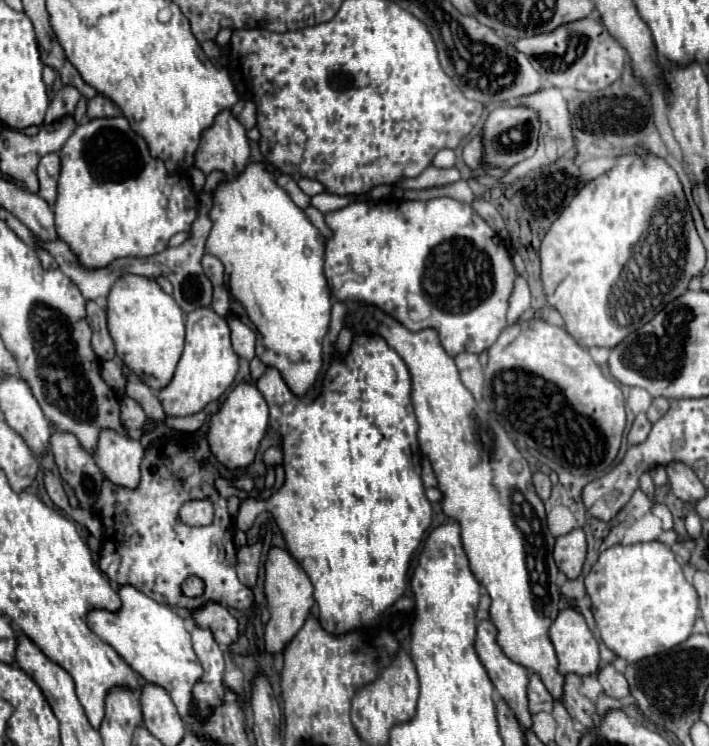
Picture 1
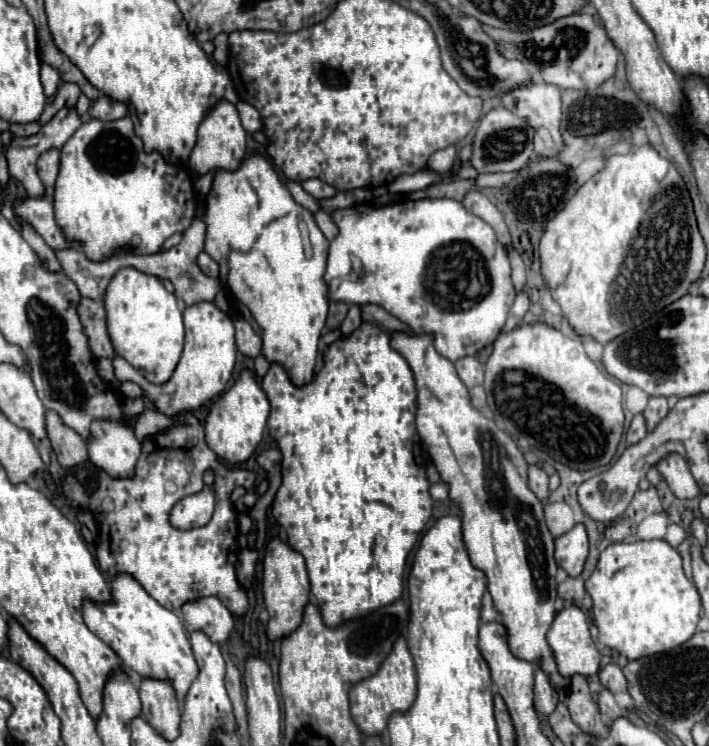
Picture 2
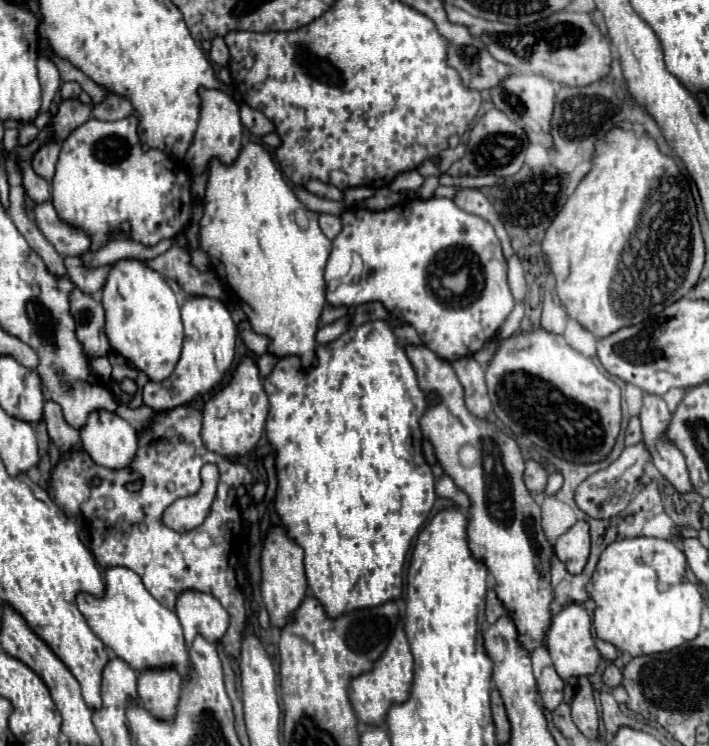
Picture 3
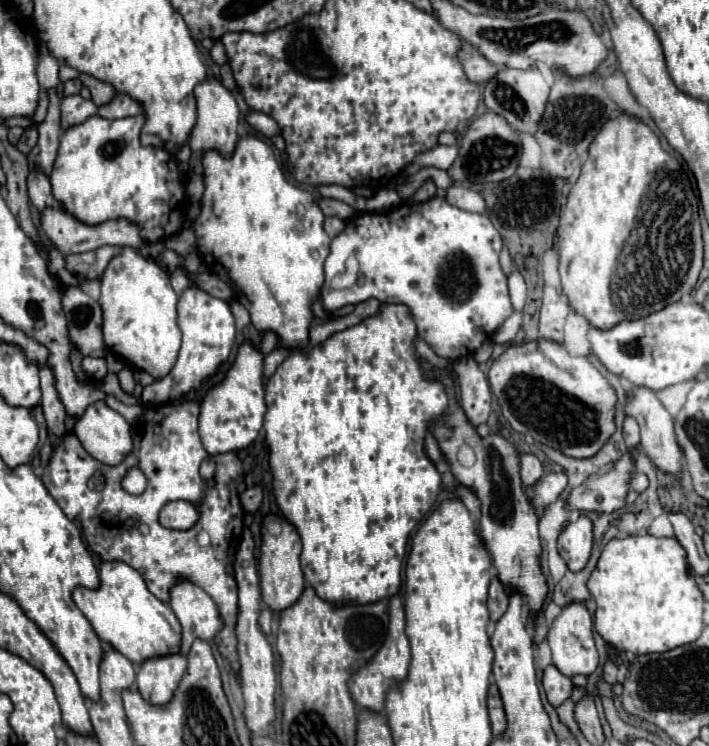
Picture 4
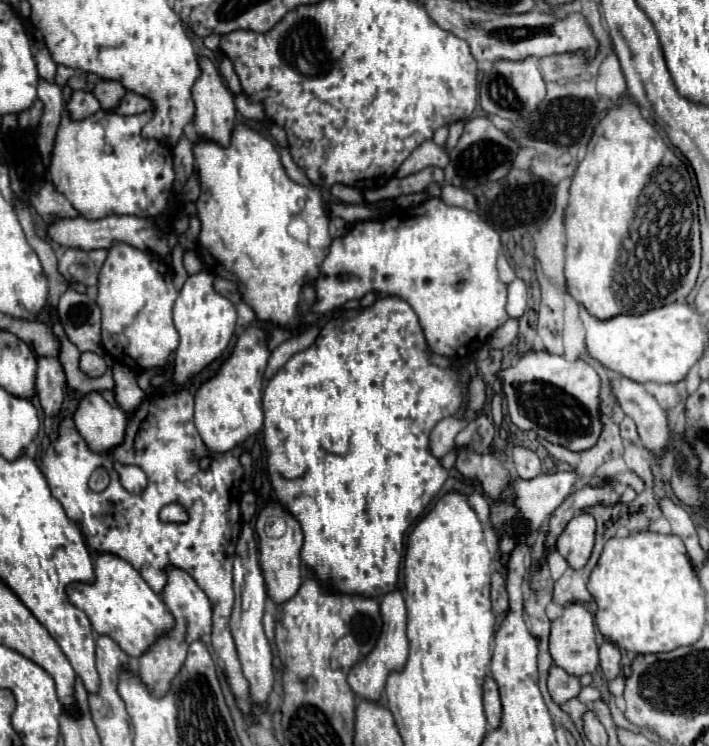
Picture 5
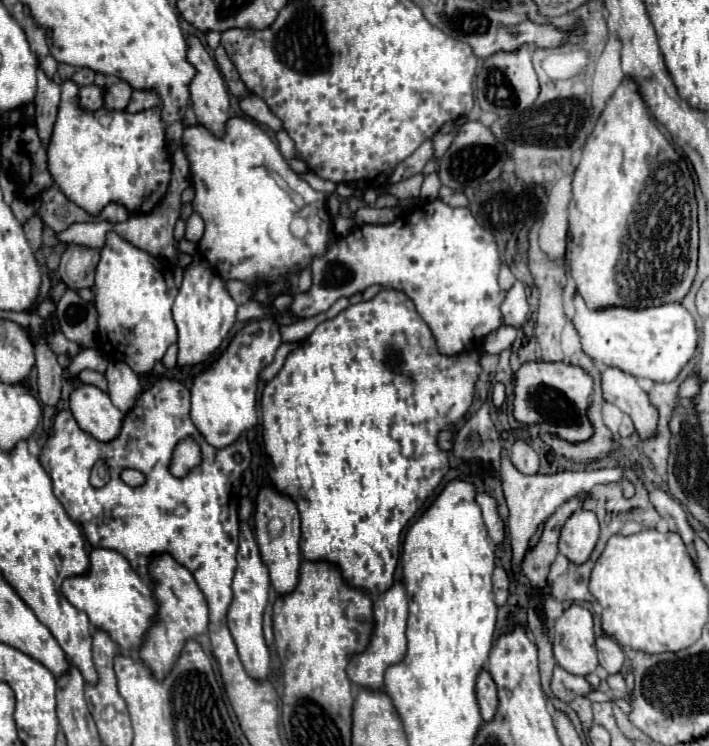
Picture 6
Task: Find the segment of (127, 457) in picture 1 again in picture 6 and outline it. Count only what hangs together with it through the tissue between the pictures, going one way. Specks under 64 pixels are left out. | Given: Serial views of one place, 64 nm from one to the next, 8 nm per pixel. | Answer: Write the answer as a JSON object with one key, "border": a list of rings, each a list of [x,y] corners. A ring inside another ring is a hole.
{"border":[[[78,384],[72,390],[70,410],[76,416],[80,428],[84,428],[84,432],[92,432],[92,436],[96,436],[98,440],[112,440],[112,436],[120,432],[120,420],[124,420],[124,414],[110,402],[110,396],[92,384]]]}

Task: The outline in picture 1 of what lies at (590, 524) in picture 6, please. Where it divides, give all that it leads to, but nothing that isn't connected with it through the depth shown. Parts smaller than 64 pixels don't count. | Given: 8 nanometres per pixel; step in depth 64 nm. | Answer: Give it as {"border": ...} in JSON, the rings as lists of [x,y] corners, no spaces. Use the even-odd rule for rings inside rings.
{"border":[[[576,528],[570,534],[564,534],[564,536],[556,538],[556,548],[554,548],[556,566],[570,580],[580,576],[584,558],[586,558],[586,536],[584,536],[582,528]]]}

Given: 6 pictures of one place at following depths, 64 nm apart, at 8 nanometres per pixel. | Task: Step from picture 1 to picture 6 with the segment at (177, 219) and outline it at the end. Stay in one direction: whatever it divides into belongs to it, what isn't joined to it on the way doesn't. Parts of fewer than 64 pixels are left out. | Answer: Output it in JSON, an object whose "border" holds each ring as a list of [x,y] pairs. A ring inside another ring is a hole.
{"border":[[[72,80],[62,84],[58,118],[46,148],[54,184],[86,212],[100,212],[110,202],[124,204],[130,212],[152,212],[168,190],[172,168],[160,106],[138,114],[108,108],[88,112],[78,106],[78,90]]]}

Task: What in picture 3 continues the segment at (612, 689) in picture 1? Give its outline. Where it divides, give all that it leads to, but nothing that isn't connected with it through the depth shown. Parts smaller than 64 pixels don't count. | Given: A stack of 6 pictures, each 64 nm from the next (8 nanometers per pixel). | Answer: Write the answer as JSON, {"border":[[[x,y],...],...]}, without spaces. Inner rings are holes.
{"border":[[[608,664],[608,666],[606,666],[606,670],[602,672],[602,680],[604,680],[608,686],[616,688],[616,686],[620,686],[620,684],[622,684],[622,672],[618,670],[618,666]]]}

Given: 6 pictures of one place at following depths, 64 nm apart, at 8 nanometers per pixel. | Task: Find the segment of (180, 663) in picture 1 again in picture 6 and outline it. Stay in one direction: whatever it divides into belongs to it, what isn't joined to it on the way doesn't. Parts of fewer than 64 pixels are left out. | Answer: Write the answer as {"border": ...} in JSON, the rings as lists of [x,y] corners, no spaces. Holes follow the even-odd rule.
{"border":[[[92,548],[88,572],[66,578],[60,590],[72,606],[88,614],[92,626],[106,630],[122,650],[140,646],[140,640],[150,628],[158,608],[152,588],[140,580],[124,556],[108,548]]]}

